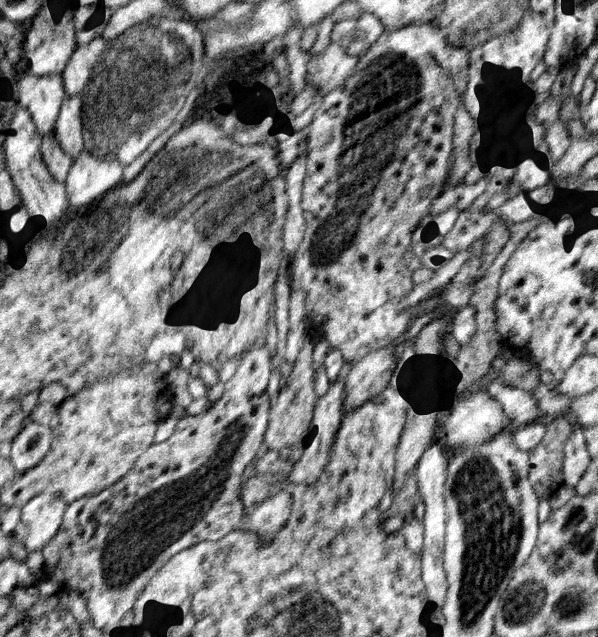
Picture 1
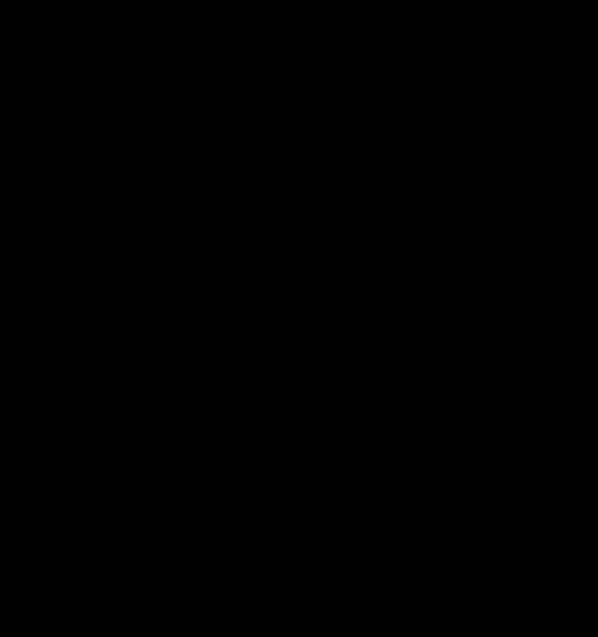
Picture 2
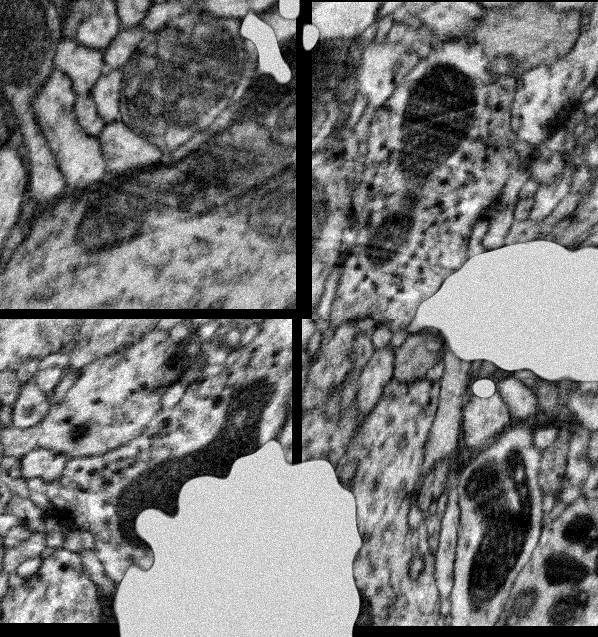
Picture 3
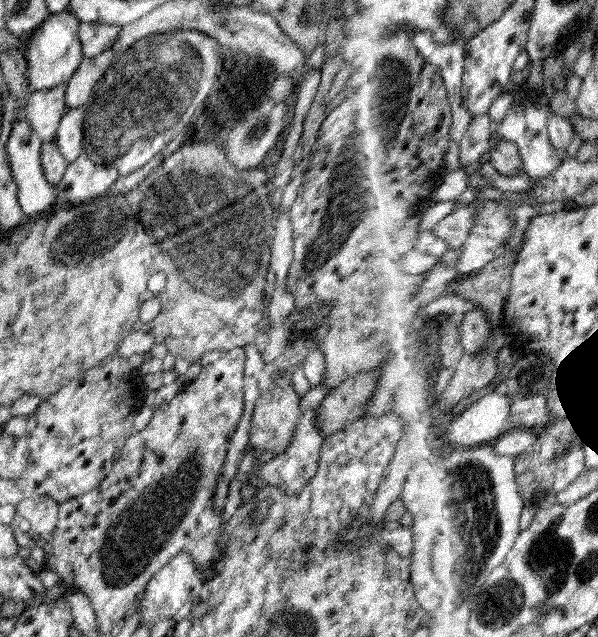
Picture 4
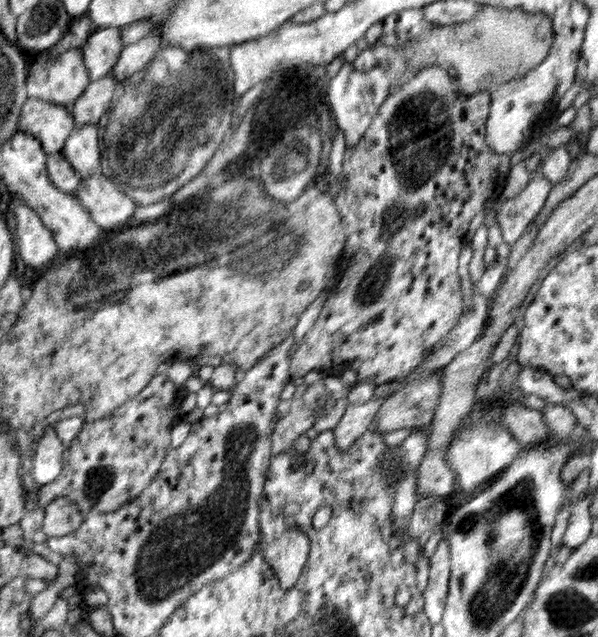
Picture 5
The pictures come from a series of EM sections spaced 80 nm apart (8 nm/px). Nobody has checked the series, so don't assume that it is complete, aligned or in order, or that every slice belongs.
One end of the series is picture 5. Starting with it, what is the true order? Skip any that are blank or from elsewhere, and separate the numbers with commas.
5, 3, 1, 4

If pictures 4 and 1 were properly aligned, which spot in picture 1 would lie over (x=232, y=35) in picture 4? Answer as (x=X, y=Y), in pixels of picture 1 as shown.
(x=217, y=27)

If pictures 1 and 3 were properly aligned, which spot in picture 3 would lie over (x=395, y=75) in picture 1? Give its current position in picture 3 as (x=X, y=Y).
(x=445, y=87)

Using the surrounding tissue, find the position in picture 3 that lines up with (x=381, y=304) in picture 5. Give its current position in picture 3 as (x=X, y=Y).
(x=395, y=267)

